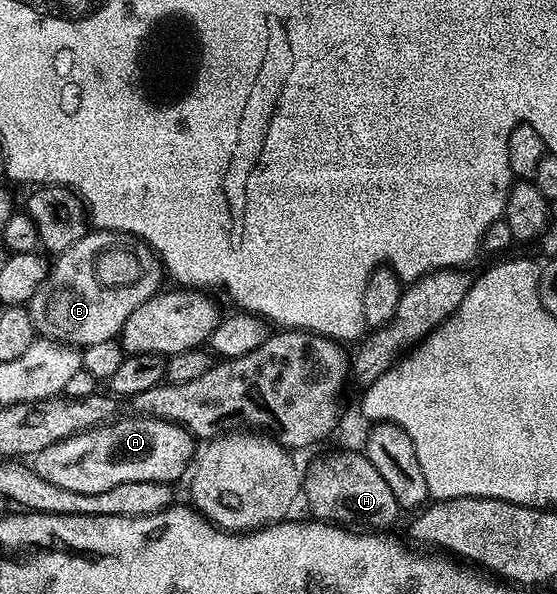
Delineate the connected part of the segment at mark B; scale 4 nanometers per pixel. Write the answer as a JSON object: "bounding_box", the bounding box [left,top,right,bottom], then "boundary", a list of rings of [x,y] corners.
{"bounding_box":[30,229,162,348],"boundary":[[[93,229],[82,240],[78,240],[78,244],[55,255],[43,284],[34,292],[30,309],[37,335],[77,348],[102,344],[102,340],[113,340],[119,335],[126,320],[130,320],[130,312],[142,308],[146,300],[161,293],[160,274],[162,278],[160,259],[139,238],[116,234],[113,230]]]}

